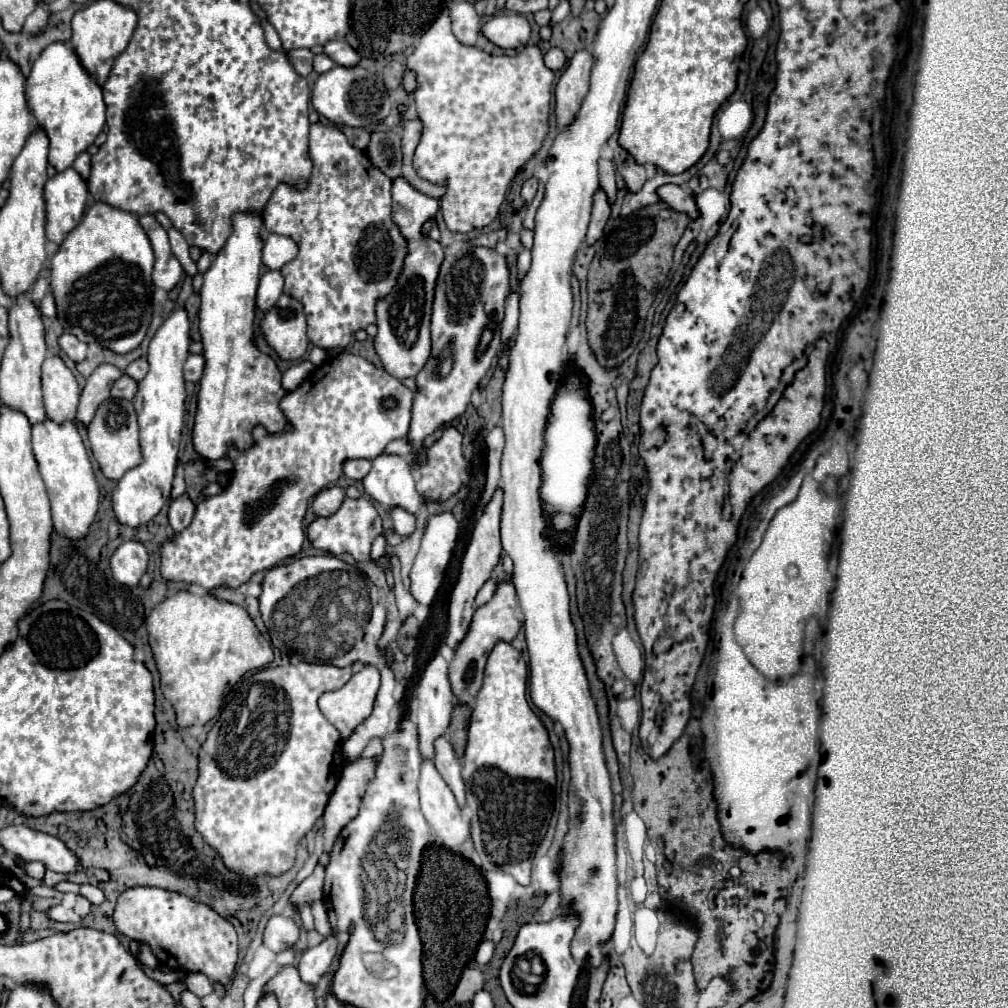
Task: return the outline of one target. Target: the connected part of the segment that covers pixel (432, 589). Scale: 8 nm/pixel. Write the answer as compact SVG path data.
M449 512L433 516L427 524L427 530L425 530L425 536L421 542L421 550L415 558L415 564L413 564L411 574L409 574L411 576L411 594L421 606L431 606L431 602L433 602L433 598L435 598L441 582L443 582L453 555L455 542L457 542L457 532L459 532L459 524L455 522L453 514L449 514Z

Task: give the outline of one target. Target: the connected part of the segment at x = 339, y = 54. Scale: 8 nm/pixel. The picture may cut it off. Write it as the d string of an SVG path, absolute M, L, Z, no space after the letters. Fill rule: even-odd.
M335 40L335 42L327 42L325 44L325 54L331 56L337 64L341 66L357 66L357 62L361 60L361 54L357 50L353 50L345 40Z

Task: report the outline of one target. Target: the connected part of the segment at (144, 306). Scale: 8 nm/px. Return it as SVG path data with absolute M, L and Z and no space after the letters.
M105 202L89 206L87 214L75 230L67 234L57 254L51 258L51 288L57 302L57 318L65 332L75 334L83 342L99 342L101 346L127 354L133 352L147 334L151 322L151 300L153 300L153 248L139 224L135 214L113 208Z

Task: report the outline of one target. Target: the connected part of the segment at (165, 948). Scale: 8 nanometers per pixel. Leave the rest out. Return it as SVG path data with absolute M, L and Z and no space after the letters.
M137 886L119 896L113 918L121 934L147 944L163 966L181 972L201 972L223 986L231 982L237 964L237 932L209 904L195 902L179 892Z

